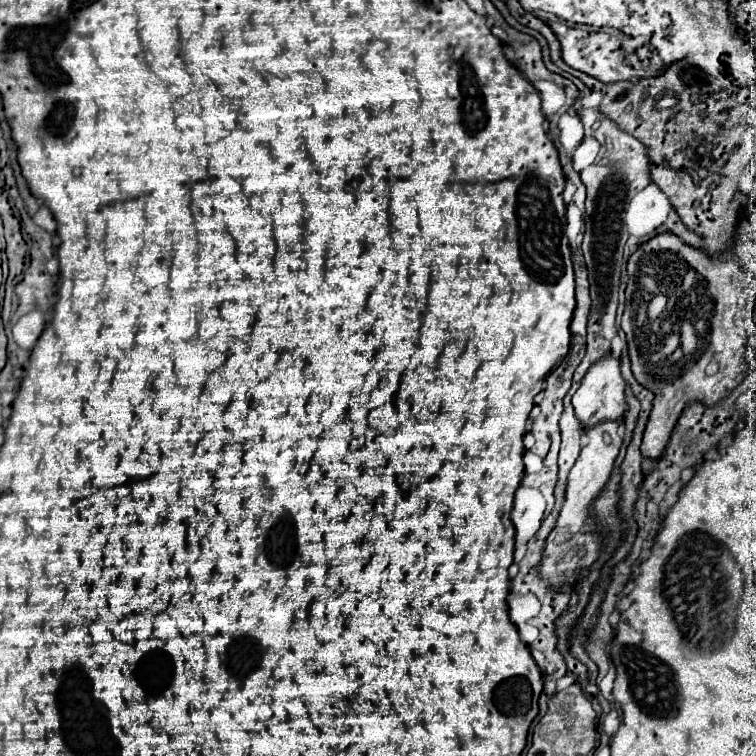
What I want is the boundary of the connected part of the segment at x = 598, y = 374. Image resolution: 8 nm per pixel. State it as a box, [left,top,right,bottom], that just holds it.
[572,352,626,428]

